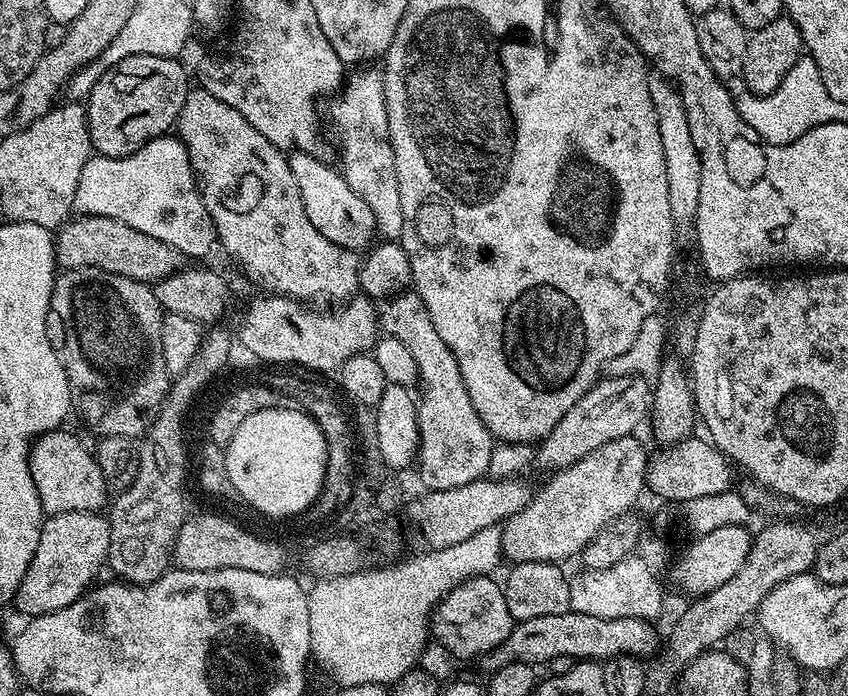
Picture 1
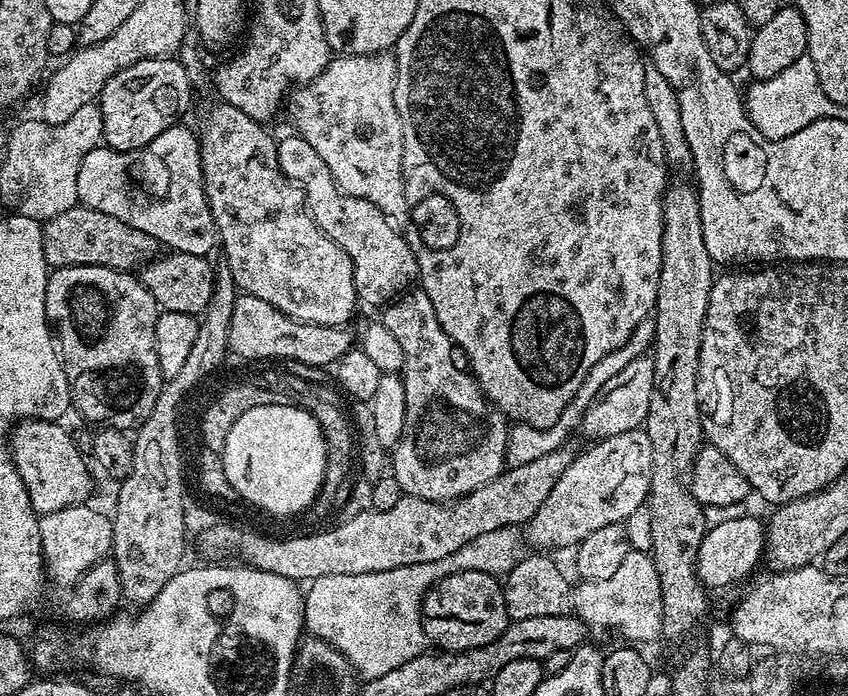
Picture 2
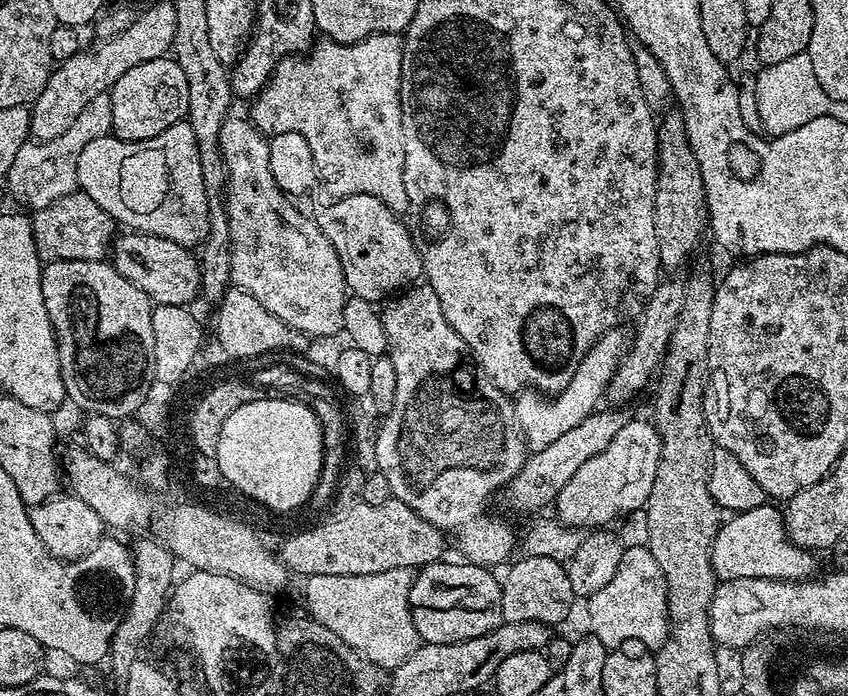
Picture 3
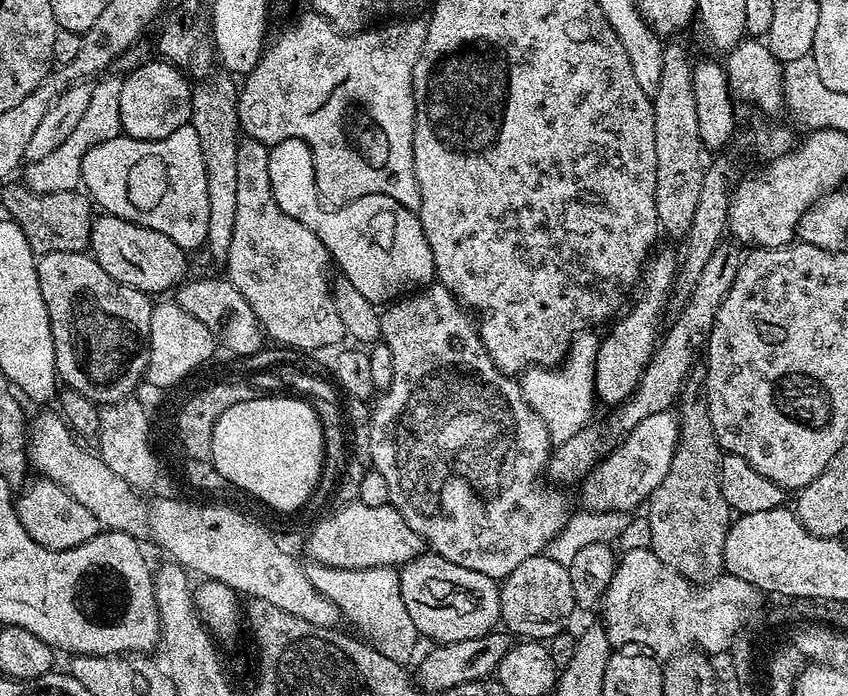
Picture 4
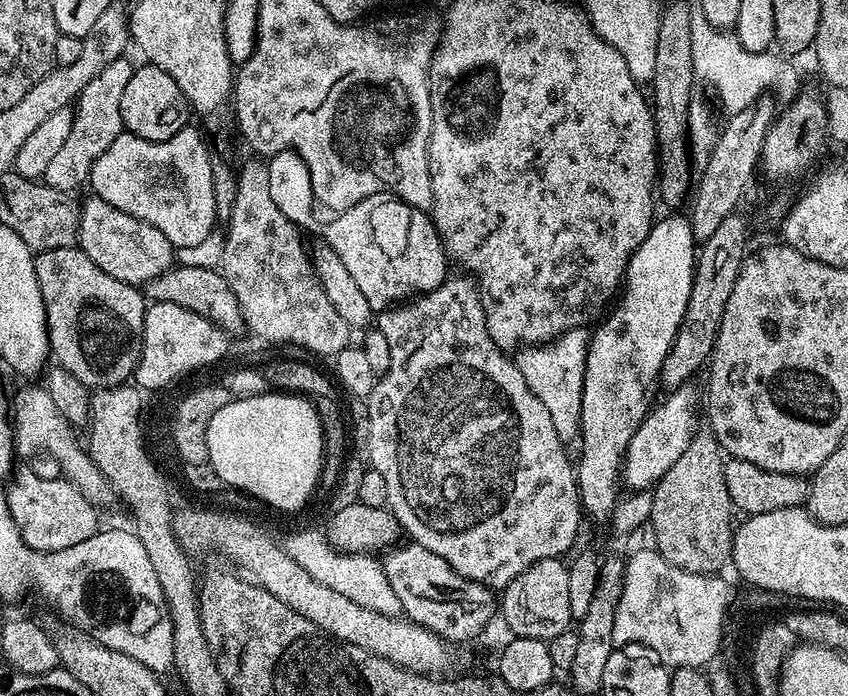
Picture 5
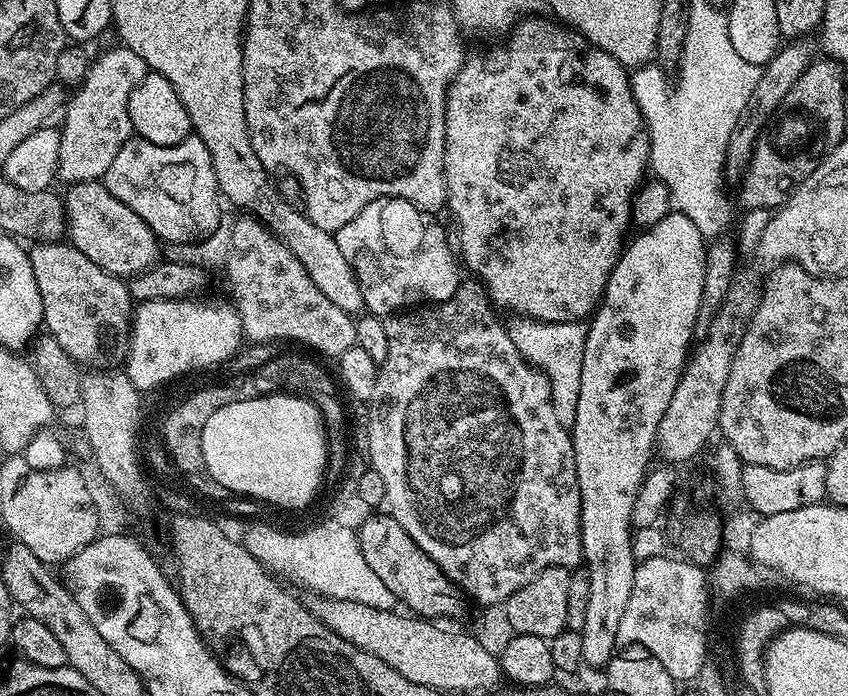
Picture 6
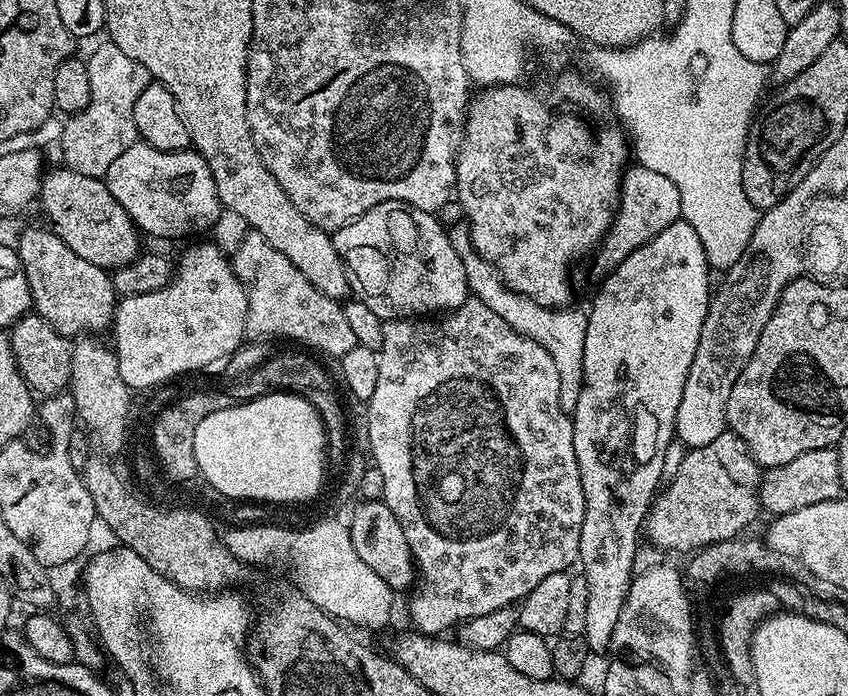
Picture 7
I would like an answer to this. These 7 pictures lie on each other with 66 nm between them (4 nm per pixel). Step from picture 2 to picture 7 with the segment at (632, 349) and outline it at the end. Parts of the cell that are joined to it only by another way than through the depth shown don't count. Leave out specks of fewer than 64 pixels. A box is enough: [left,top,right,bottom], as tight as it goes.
[450,226,587,413]

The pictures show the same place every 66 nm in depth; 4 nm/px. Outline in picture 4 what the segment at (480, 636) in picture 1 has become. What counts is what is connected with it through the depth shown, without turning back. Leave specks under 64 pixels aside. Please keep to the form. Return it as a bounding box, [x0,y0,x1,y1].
[399,554,500,644]

